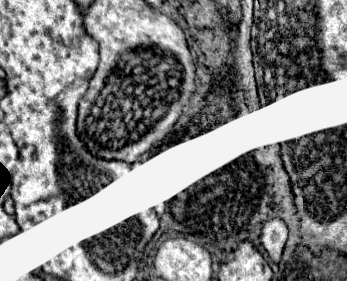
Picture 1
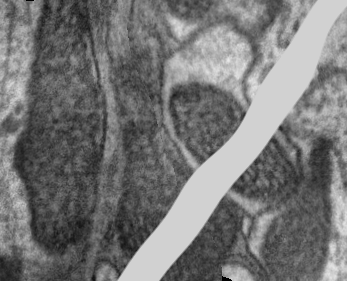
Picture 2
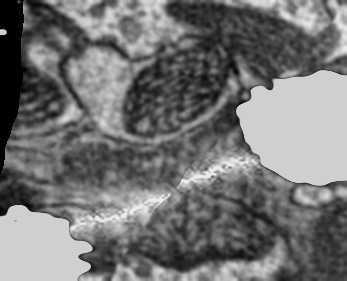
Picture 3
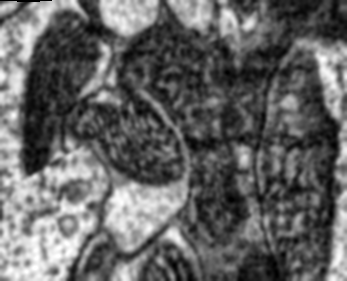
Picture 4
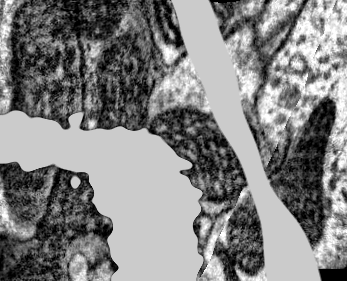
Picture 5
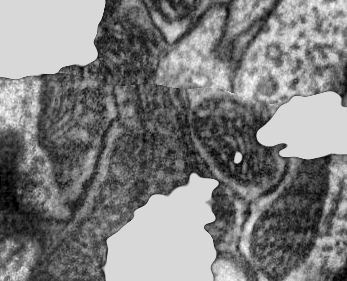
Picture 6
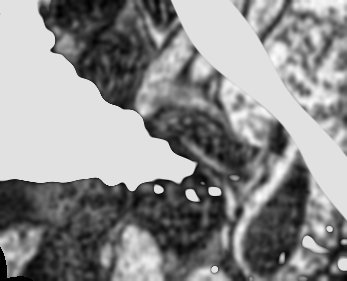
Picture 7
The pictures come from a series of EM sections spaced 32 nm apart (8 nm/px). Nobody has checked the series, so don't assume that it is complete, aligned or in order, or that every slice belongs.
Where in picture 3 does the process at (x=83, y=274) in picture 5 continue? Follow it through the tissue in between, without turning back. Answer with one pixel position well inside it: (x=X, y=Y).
(x=311, y=194)

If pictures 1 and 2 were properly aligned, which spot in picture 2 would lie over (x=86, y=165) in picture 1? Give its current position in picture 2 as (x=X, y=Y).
(x=297, y=211)

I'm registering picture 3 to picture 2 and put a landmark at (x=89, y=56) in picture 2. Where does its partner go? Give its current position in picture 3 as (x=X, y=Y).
(x=57, y=210)

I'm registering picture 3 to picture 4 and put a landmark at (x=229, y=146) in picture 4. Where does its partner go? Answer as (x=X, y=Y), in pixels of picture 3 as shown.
(x=152, y=185)

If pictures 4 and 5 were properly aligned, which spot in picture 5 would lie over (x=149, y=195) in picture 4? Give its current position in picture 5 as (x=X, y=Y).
(x=189, y=97)

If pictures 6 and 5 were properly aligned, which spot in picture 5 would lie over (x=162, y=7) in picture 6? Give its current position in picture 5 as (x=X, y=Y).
(x=161, y=26)

